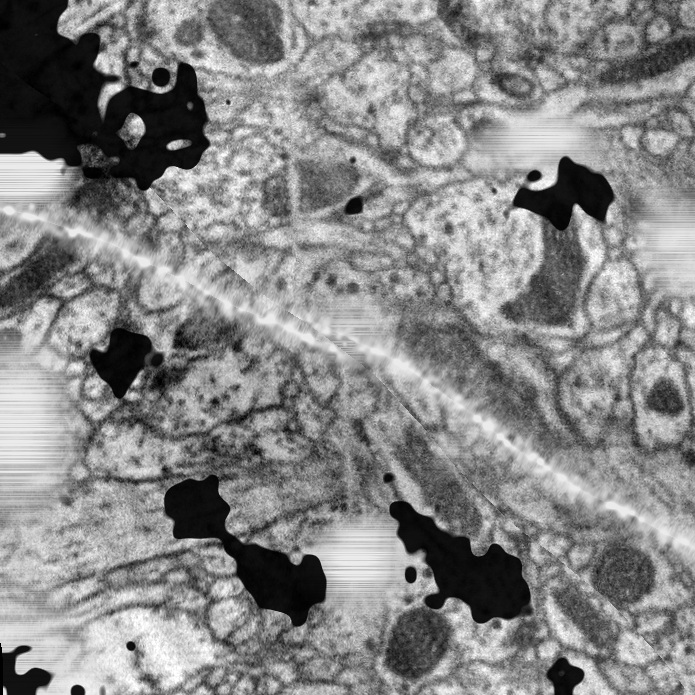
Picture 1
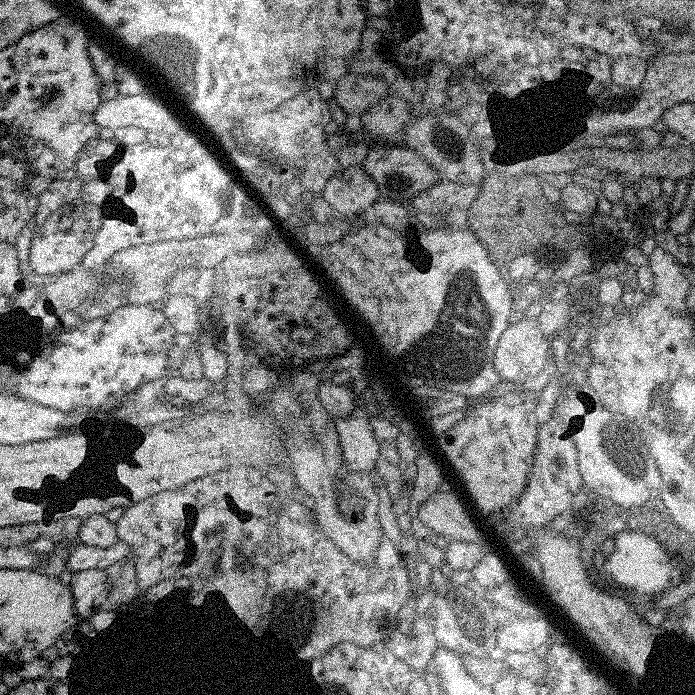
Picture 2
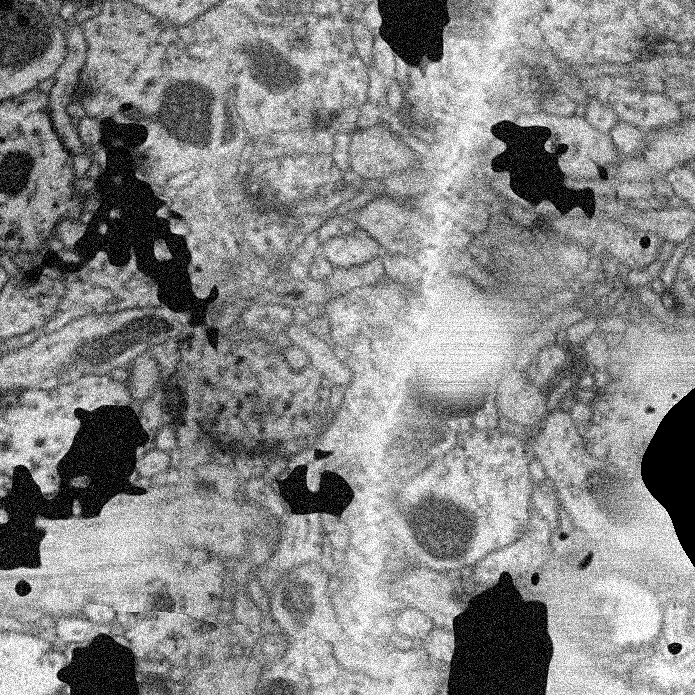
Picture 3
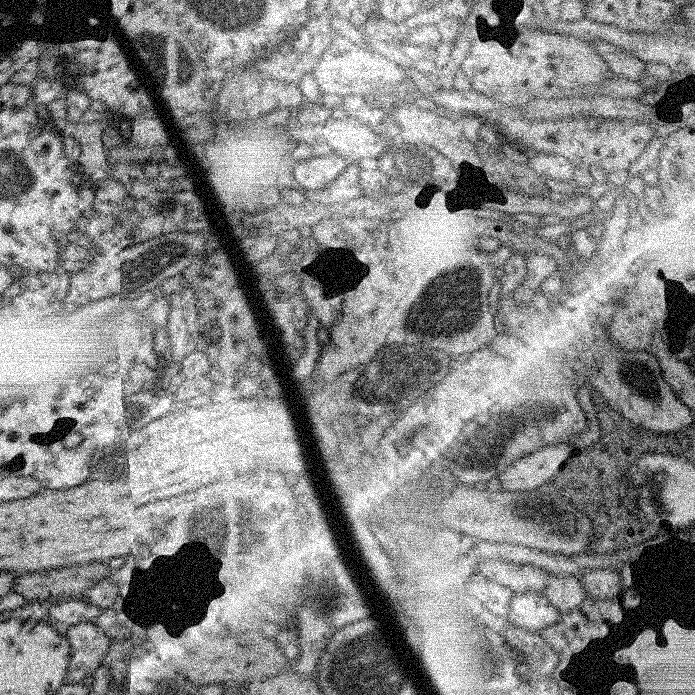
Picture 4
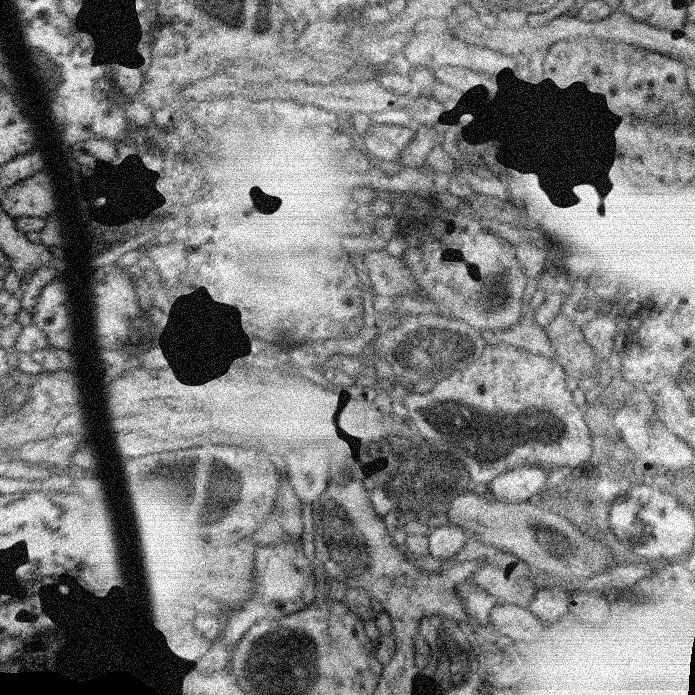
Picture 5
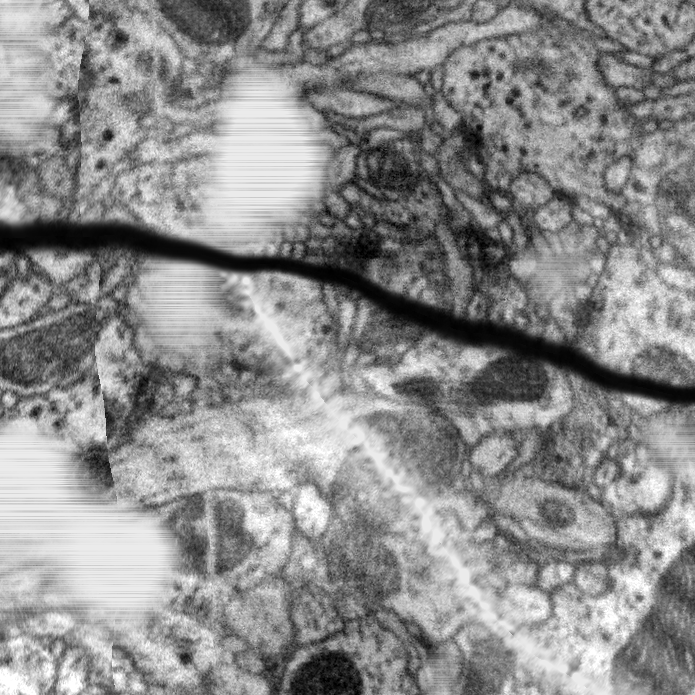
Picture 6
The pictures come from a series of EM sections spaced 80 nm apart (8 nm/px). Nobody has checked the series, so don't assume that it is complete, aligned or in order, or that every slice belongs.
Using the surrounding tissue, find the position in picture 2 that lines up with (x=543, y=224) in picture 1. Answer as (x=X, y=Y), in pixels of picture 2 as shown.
(x=444, y=282)

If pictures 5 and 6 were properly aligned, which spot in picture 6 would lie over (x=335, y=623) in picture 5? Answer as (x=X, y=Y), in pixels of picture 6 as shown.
(x=368, y=645)

